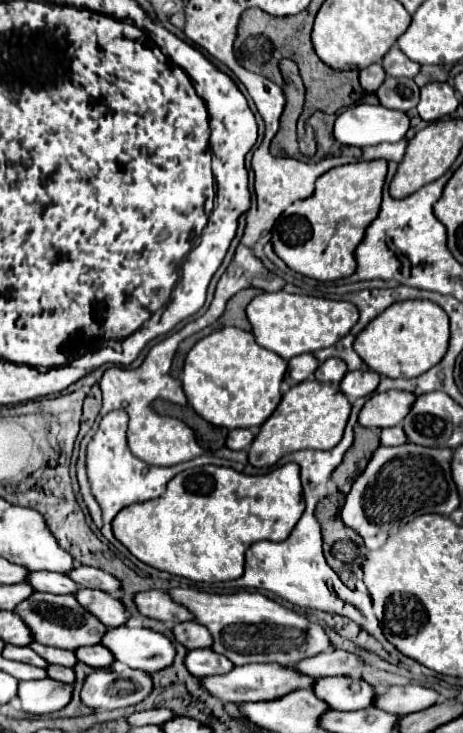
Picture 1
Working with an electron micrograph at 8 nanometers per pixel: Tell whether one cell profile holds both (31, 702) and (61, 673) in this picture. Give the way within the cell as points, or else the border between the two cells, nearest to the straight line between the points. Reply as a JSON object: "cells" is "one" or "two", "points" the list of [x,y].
{"cells":"two","points":[[47,677],[52,678],[52,680],[58,680],[58,682],[65,682],[66,684],[72,685]]}

